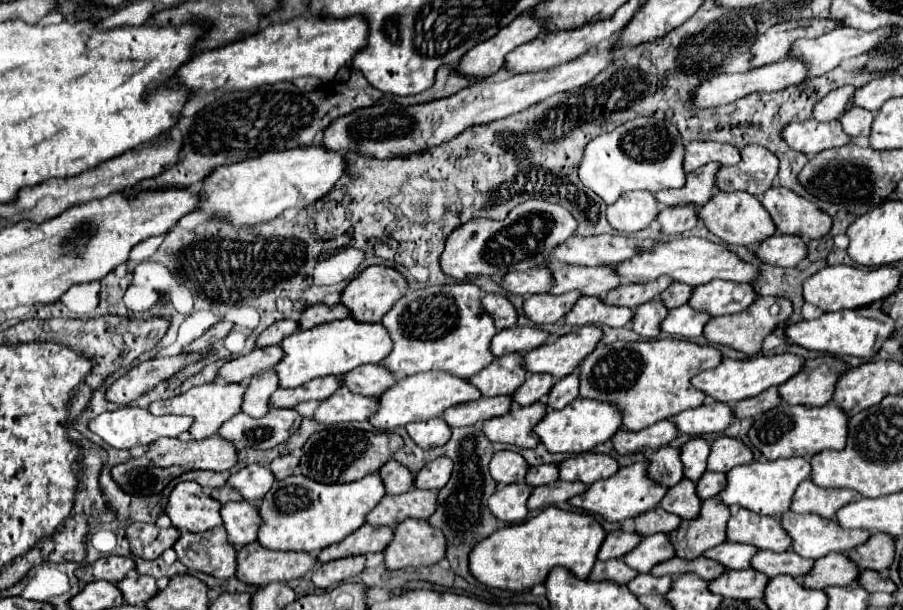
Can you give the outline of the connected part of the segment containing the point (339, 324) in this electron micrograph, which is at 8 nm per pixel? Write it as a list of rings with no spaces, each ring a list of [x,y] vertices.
[[[351,318],[297,330],[281,342],[283,358],[275,364],[279,388],[297,388],[319,376],[343,376],[361,364],[379,364],[391,352],[391,338],[381,324],[359,324]]]

